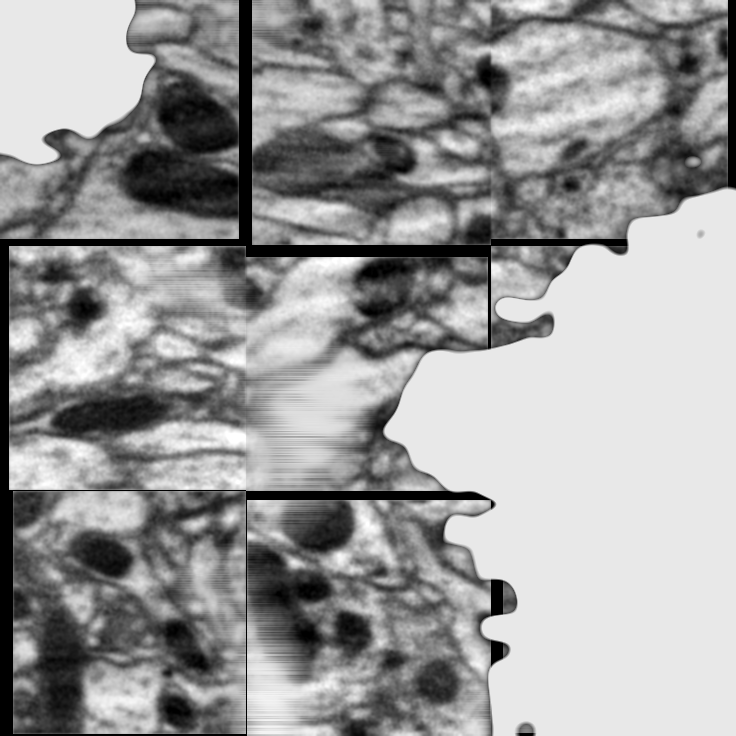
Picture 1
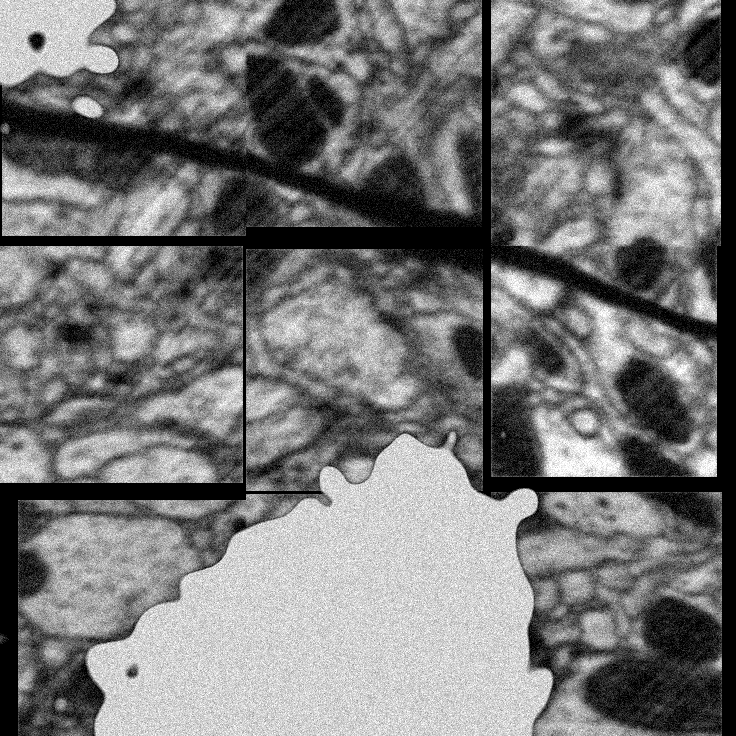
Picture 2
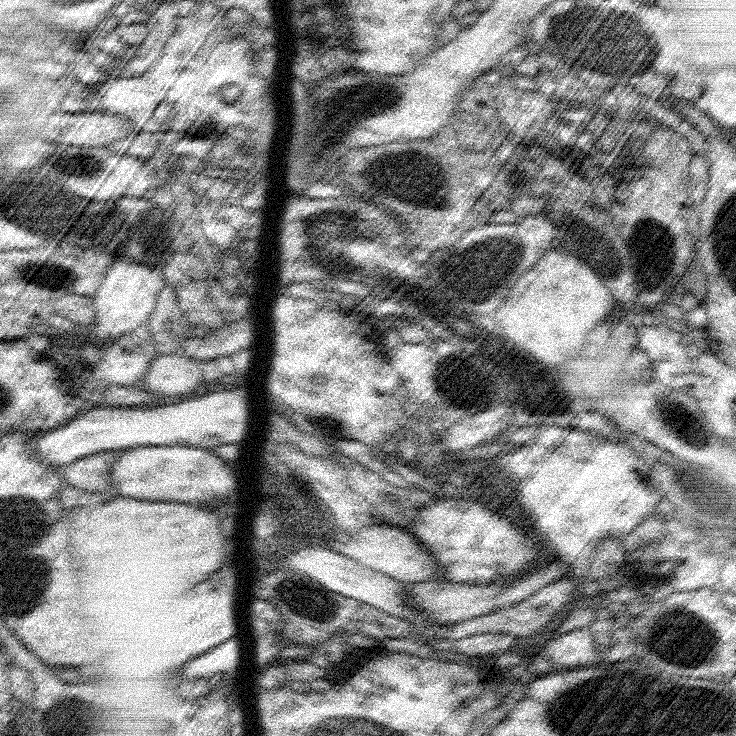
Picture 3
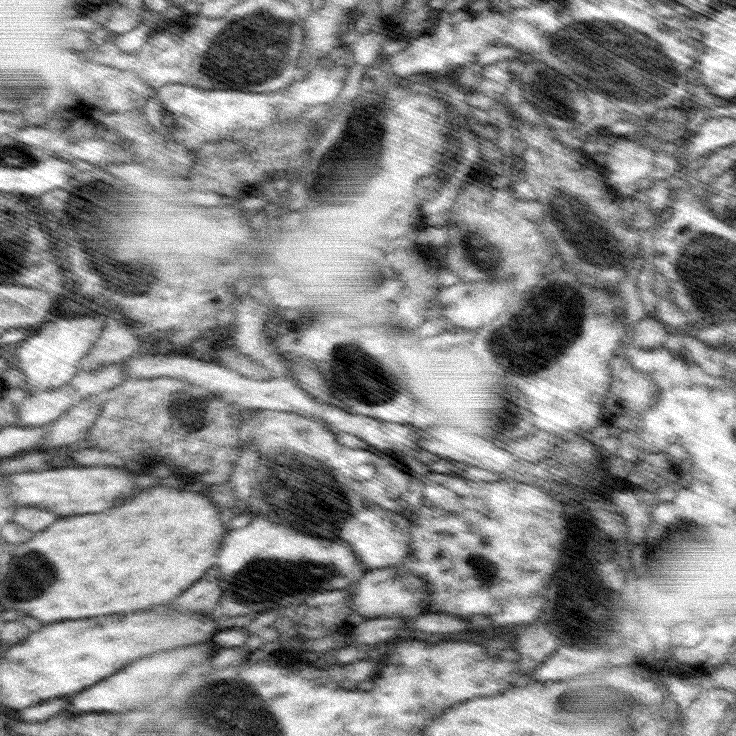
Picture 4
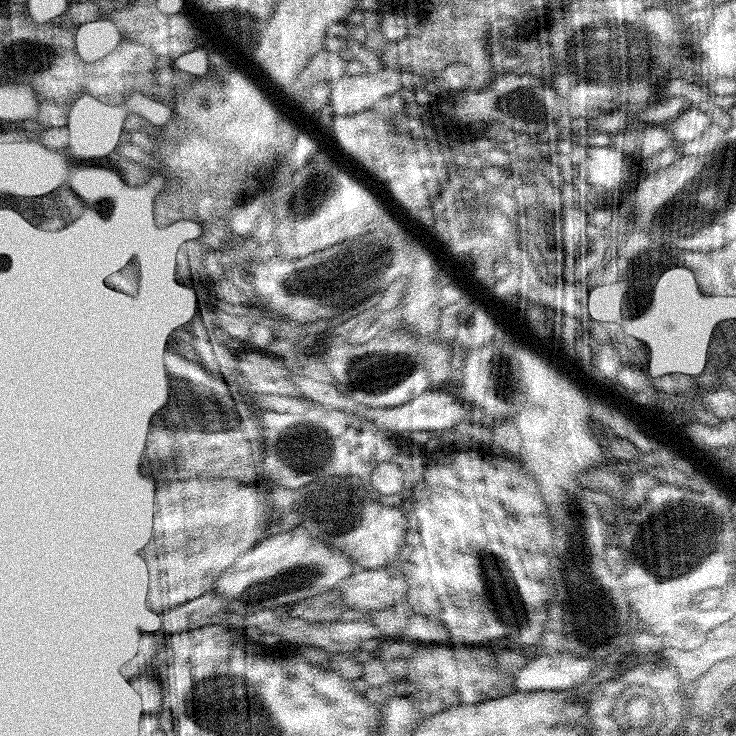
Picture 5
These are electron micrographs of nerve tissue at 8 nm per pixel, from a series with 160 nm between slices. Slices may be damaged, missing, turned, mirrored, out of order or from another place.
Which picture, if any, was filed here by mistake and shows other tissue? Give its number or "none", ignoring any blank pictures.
none

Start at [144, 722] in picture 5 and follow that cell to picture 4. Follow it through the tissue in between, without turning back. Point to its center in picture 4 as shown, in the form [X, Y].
[101, 727]

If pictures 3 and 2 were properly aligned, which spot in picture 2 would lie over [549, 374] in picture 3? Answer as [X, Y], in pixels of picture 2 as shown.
[548, 344]

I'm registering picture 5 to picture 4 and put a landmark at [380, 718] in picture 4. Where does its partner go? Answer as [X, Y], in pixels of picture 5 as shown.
[392, 720]

